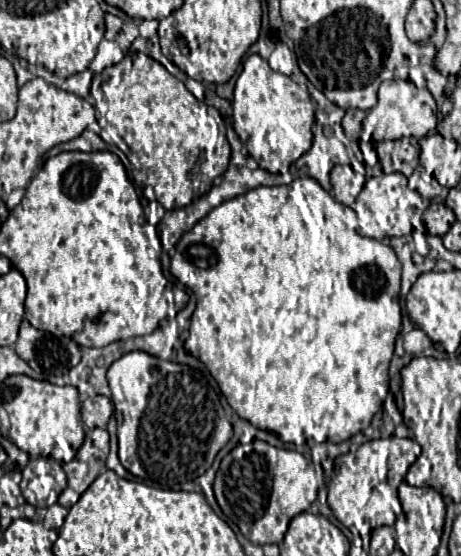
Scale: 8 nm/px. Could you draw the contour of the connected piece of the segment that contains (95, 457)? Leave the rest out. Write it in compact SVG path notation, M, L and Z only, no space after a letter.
M96 428L86 435L76 458L64 464L68 486L58 498L64 508L74 506L82 492L103 472L109 450L110 436L106 429Z

